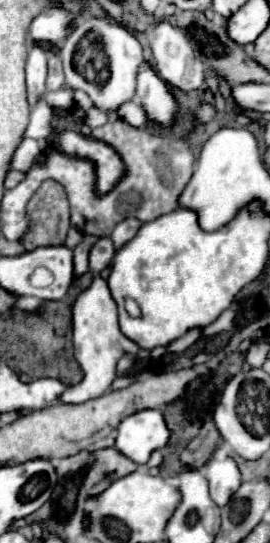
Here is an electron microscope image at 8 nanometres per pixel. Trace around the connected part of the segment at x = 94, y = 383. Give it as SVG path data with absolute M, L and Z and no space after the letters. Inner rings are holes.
M93 276L91 286L87 290L83 290L81 296L75 301L72 313L75 360L83 368L85 378L81 380L81 384L69 386L63 392L61 402L79 404L79 402L87 402L91 398L105 394L109 390L111 382L115 380L115 364L123 354L129 354L129 356L139 358L139 360L151 360L149 350L137 346L133 340L129 340L121 334L119 322L117 322L117 304L113 302L107 280L103 280L101 276Z

